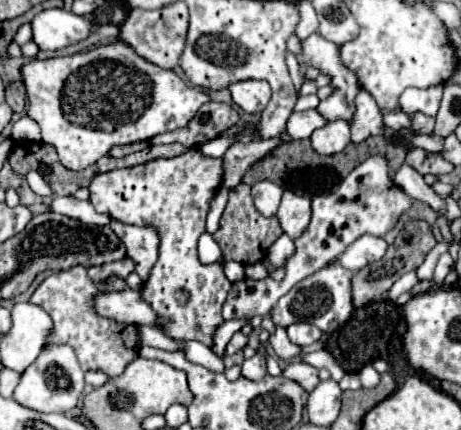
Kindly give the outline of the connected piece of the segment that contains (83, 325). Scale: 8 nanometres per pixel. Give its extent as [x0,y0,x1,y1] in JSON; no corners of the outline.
[31,266,139,378]

